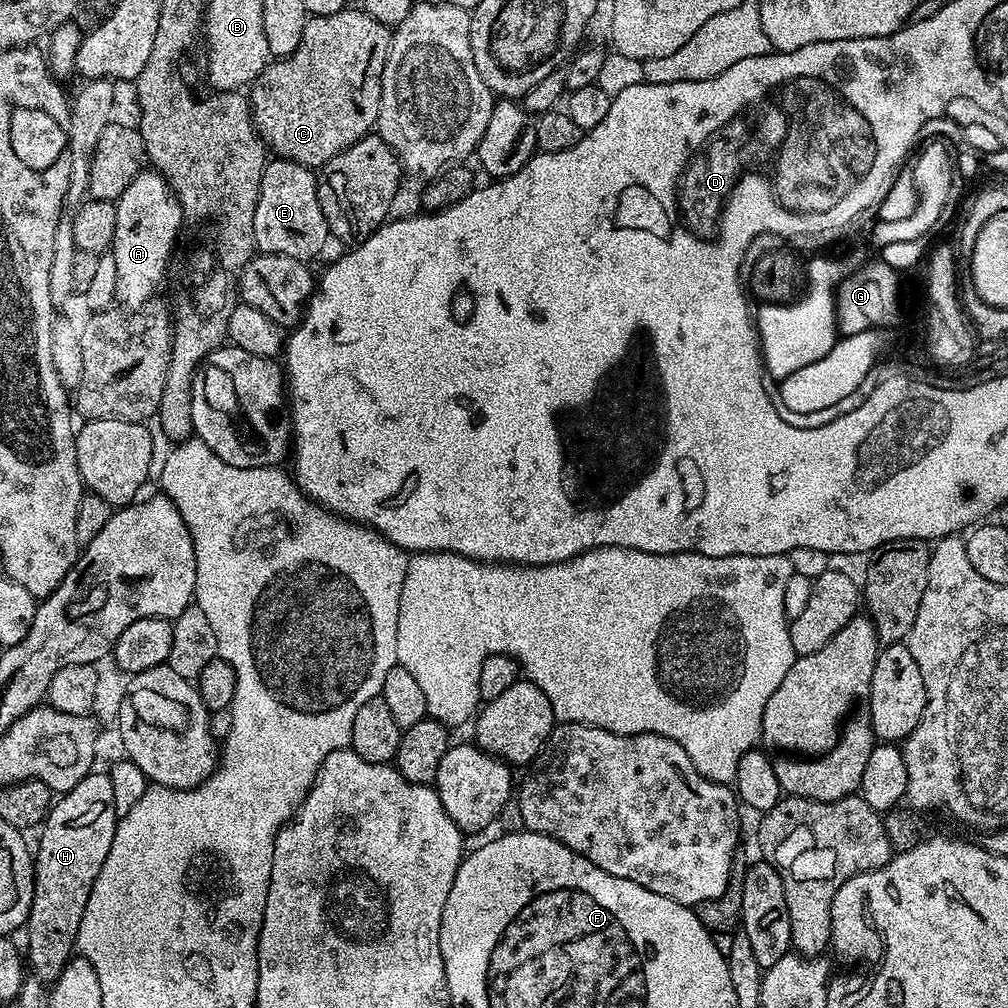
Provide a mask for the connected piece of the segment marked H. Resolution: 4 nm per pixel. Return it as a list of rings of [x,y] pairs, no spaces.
[[[89,772],[69,792],[63,793],[48,809],[40,832],[40,845],[34,848],[34,871],[36,885],[32,895],[32,908],[28,911],[26,933],[28,932],[28,952],[26,948],[26,964],[45,986],[51,985],[68,965],[74,955],[78,926],[82,926],[82,918],[86,910],[86,902],[90,898],[90,890],[98,878],[98,870],[102,870],[102,862],[106,862],[106,854],[110,854],[110,842],[114,842],[114,830],[117,822],[114,806],[114,786],[110,786],[108,773]]]

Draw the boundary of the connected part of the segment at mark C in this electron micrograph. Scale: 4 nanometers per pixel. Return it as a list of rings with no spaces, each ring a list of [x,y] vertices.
[[[345,6],[338,14],[326,14],[325,16],[309,15],[306,26],[302,30],[302,42],[298,42],[298,50],[294,50],[294,54],[290,54],[289,56],[273,59],[250,85],[252,121],[256,127],[257,134],[264,141],[265,145],[277,157],[285,160],[293,160],[307,168],[319,170],[324,167],[326,162],[330,162],[330,158],[342,154],[342,150],[354,146],[354,142],[358,142],[363,136],[369,135],[375,129],[376,119],[380,113],[382,70],[386,66],[386,58],[390,54],[392,34],[393,29],[386,27],[382,22],[378,22],[374,18],[370,18],[370,14],[366,14],[359,7],[352,8],[352,6]]]

